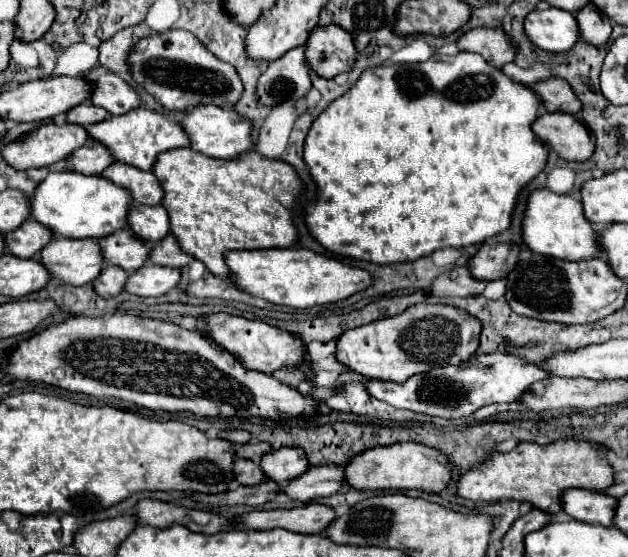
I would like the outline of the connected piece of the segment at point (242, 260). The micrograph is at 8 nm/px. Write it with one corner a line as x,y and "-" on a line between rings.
301,247
267,249
267,251
229,251
225,253
229,267
229,279
247,295
261,297
275,305
293,309
307,309
313,305
325,305
341,301
371,285
371,275
363,269
351,267
335,257
313,253

